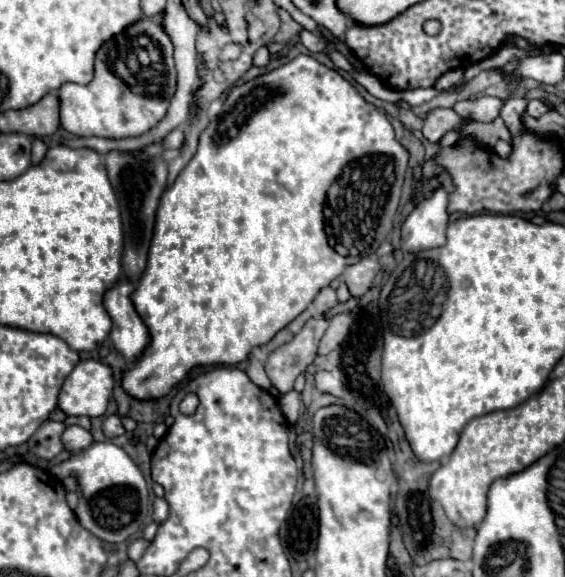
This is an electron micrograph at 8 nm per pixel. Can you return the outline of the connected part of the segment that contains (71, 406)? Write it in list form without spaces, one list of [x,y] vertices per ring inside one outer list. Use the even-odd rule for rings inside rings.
[[[83,360],[67,376],[59,392],[59,408],[67,416],[103,416],[115,386],[113,370],[99,360]]]

